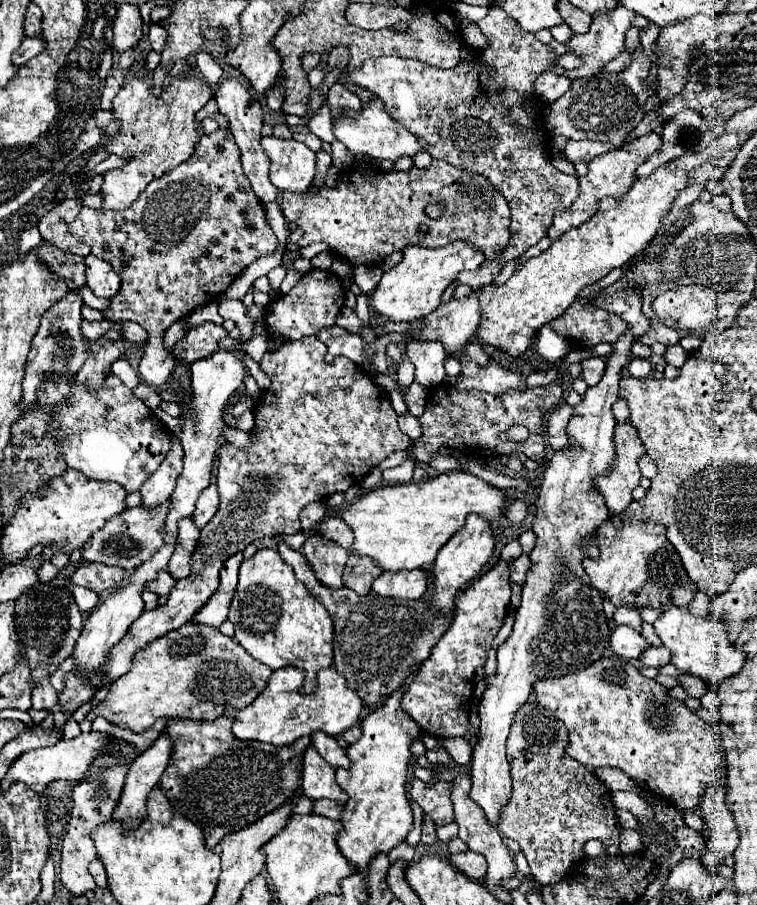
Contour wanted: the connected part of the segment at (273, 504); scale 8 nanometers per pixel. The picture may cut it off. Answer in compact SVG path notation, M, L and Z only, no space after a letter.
M317 337L299 339L297 343L289 341L283 343L279 351L271 351L263 355L261 369L269 375L271 385L267 391L261 393L255 405L255 427L251 431L251 447L245 453L243 449L235 447L233 443L223 443L219 449L219 465L217 465L217 491L219 491L219 509L215 517L201 529L197 547L191 555L191 575L187 579L177 581L175 589L169 593L169 601L153 611L143 611L141 617L129 627L127 635L109 651L107 661L103 663L103 681L101 685L93 685L85 675L85 669L71 669L65 675L65 689L59 693L59 707L65 719L73 715L81 705L93 701L95 693L107 685L117 681L125 671L129 671L129 659L133 659L133 651L145 647L149 639L157 639L157 635L165 635L185 623L197 613L197 607L203 607L213 591L219 587L219 571L231 555L243 551L247 545L257 543L263 537L275 537L281 533L293 535L301 531L299 525L299 511L309 505L311 501L321 501L335 491L347 491L351 485L359 483L361 471L363 477L379 465L385 457L393 451L407 449L411 439L407 435L405 443L401 431L397 427L397 413L389 403L389 393L381 389L369 373L353 363L351 359L337 355L329 357L327 345L321 343Z

